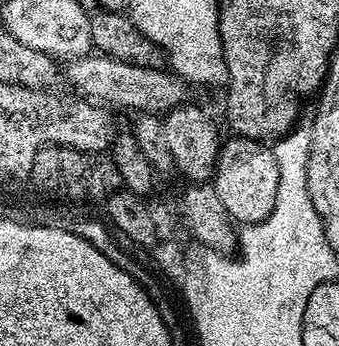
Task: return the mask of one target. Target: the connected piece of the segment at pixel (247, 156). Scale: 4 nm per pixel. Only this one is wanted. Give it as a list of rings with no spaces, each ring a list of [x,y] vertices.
[[[243,137],[231,138],[225,138],[220,144],[216,173],[210,182],[218,193],[218,201],[226,205],[226,213],[233,221],[240,225],[257,223],[270,217],[274,209],[274,201],[278,197],[278,161],[267,142]]]

